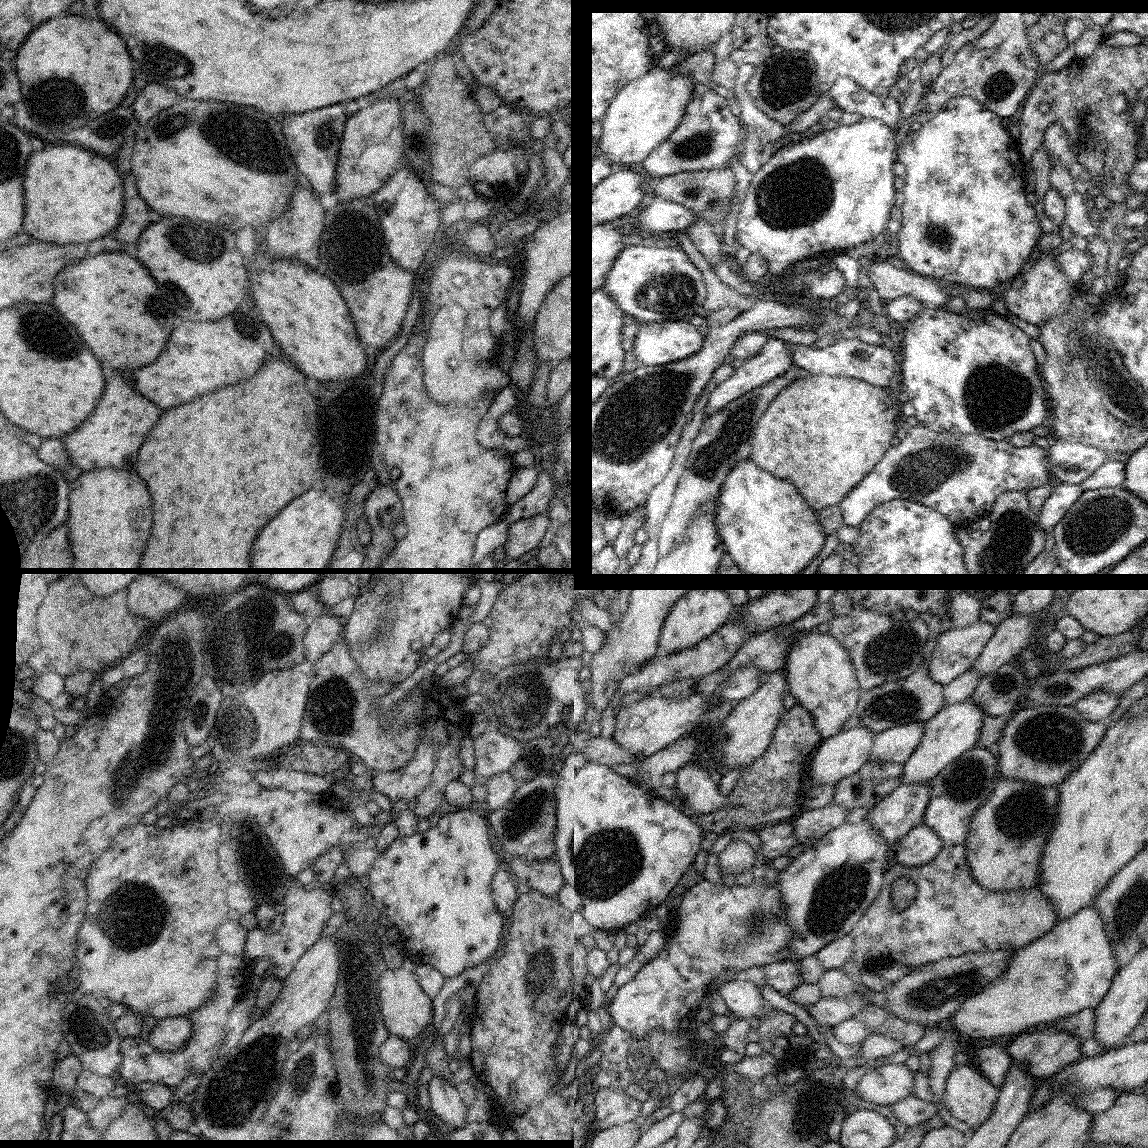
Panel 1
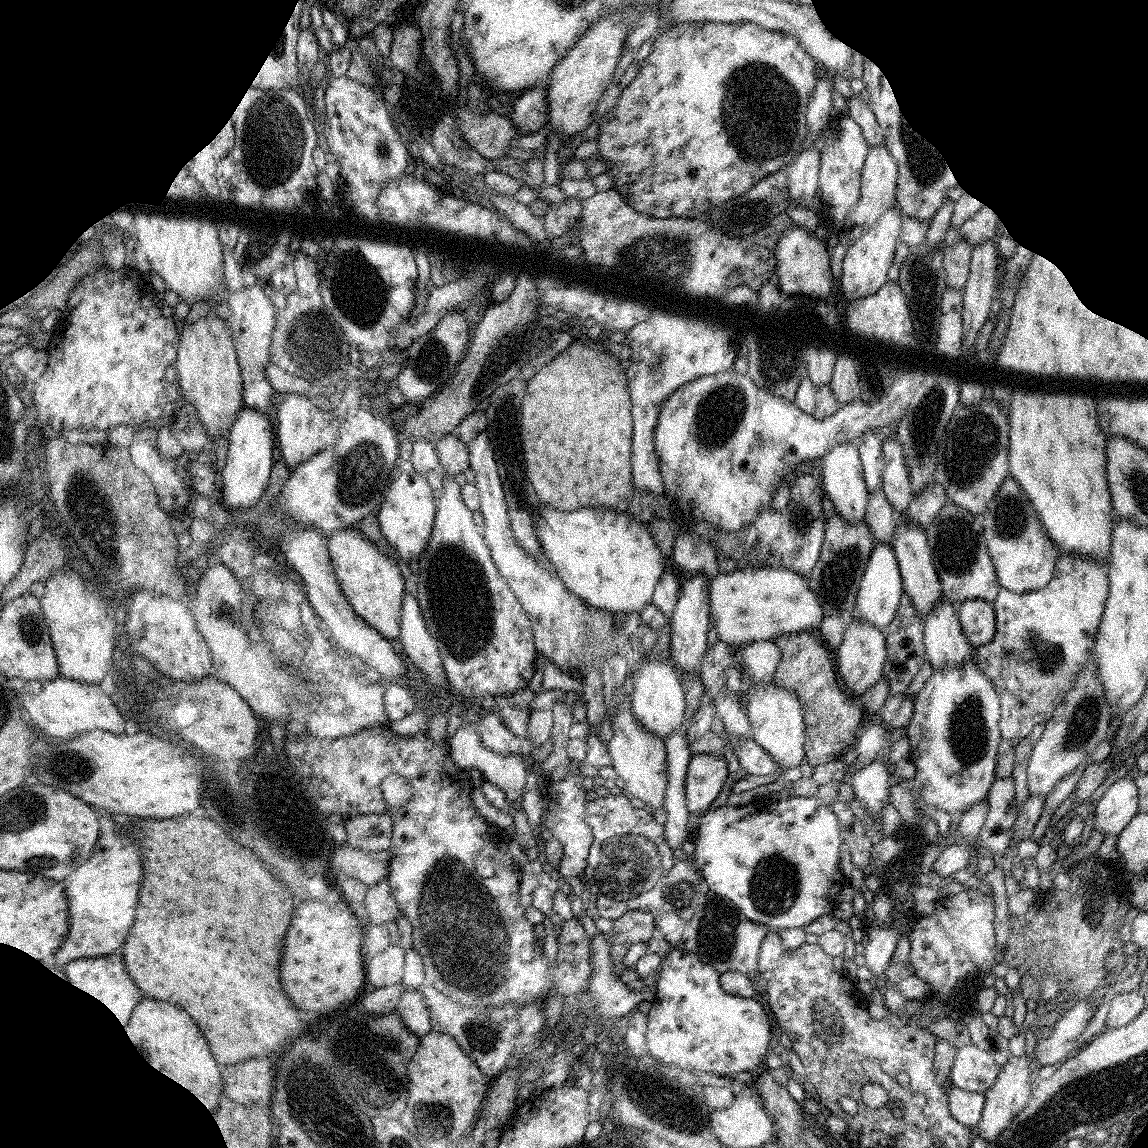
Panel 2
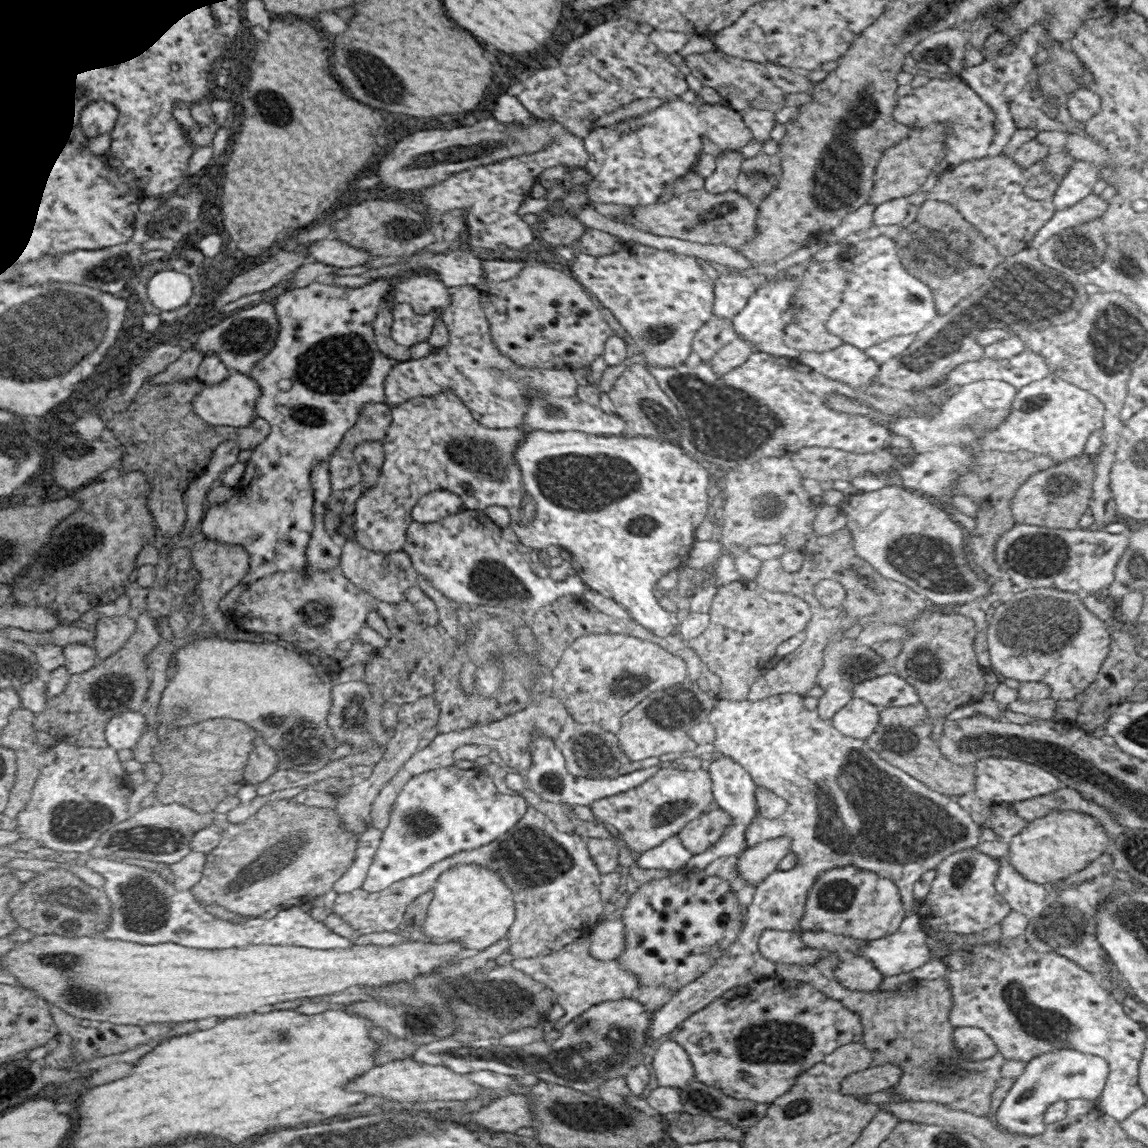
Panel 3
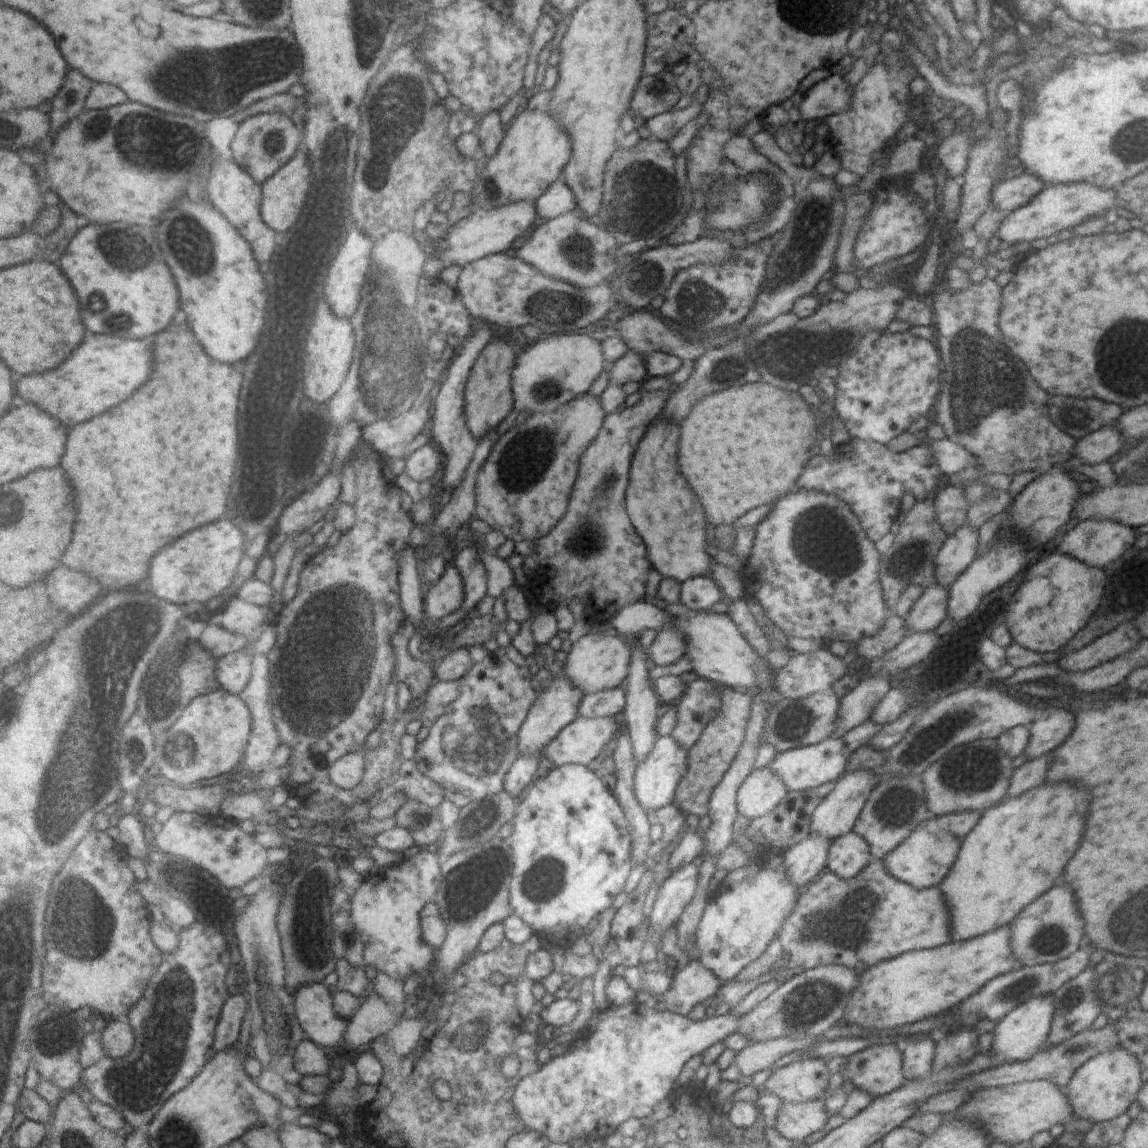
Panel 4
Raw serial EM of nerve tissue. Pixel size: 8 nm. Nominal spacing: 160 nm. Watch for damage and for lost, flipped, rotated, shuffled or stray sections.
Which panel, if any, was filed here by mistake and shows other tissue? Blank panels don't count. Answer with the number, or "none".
3

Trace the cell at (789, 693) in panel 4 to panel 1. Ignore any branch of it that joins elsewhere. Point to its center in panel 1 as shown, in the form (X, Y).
(885, 651)

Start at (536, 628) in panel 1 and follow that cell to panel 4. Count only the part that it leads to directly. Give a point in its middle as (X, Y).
(441, 695)

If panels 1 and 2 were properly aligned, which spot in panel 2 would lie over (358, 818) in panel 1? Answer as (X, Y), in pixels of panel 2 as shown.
(590, 1060)

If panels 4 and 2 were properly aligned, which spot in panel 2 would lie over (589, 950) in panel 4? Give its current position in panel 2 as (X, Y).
(857, 901)

